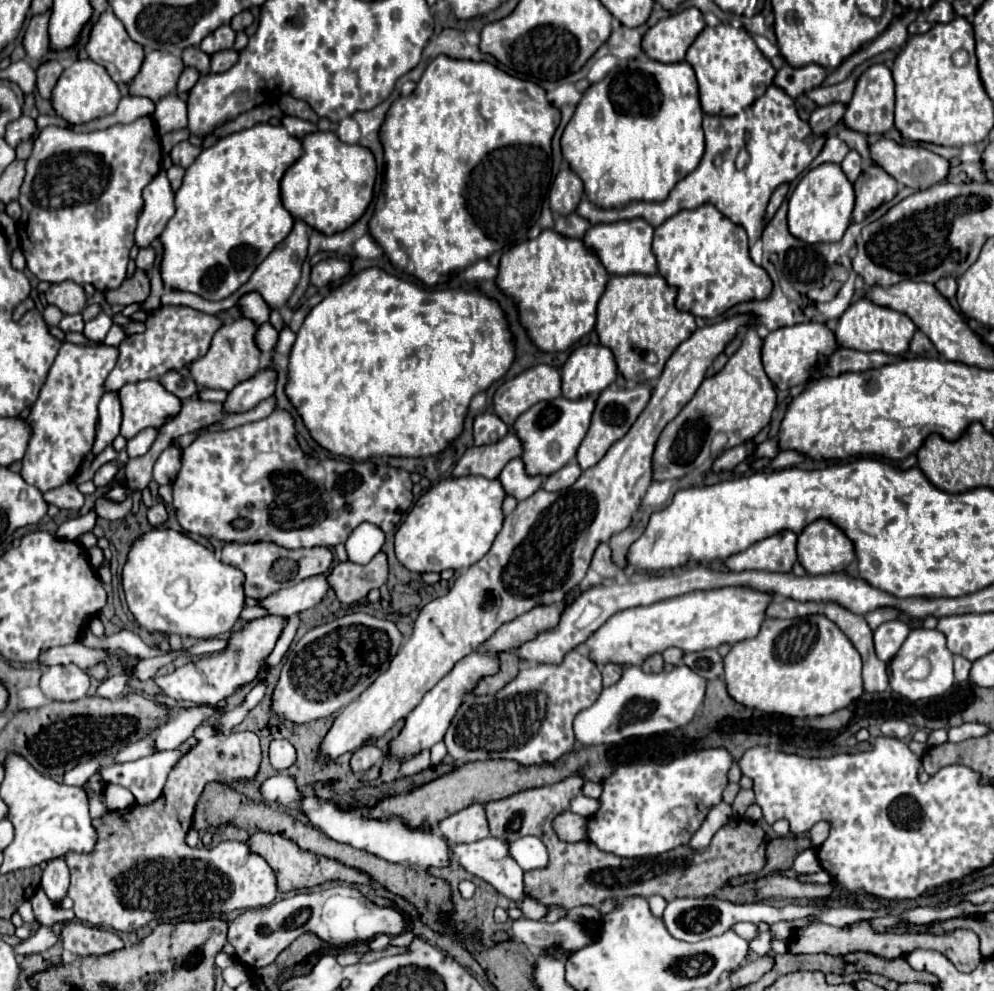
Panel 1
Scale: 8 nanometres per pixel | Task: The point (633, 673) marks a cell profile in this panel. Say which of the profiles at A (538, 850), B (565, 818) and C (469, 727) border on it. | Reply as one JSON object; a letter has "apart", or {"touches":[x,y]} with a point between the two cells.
{"A":"apart","B":"apart","C":{"touches":[581,710]}}

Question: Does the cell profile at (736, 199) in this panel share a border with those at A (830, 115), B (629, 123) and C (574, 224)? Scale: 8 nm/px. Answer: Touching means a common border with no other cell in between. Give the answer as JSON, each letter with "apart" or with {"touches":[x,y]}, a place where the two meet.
{"A":{"touches":[813,132]},"B":{"touches":[671,188]},"C":{"touches":[583,217]}}

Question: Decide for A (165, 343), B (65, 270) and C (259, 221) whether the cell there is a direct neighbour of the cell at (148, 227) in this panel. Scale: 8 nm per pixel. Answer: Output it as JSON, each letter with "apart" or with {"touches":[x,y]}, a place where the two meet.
{"A":"apart","B":{"touches":[143,205]},"C":{"touches":[171,216]}}

